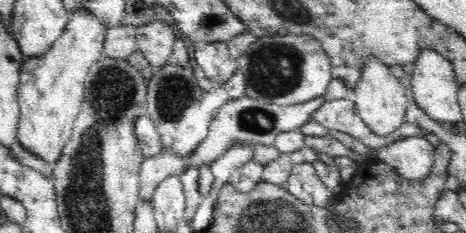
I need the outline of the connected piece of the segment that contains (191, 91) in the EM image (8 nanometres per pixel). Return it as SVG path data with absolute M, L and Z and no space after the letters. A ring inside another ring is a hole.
M173 58L169 60L148 81L147 88L147 114L154 120L160 132L160 139L163 143L162 150L175 151L180 155L192 153L200 145L200 141L208 135L211 121L220 107L228 99L243 97L245 91L245 75L239 69L236 69L230 80L220 88L203 91L198 86L190 65L182 67L175 63Z

